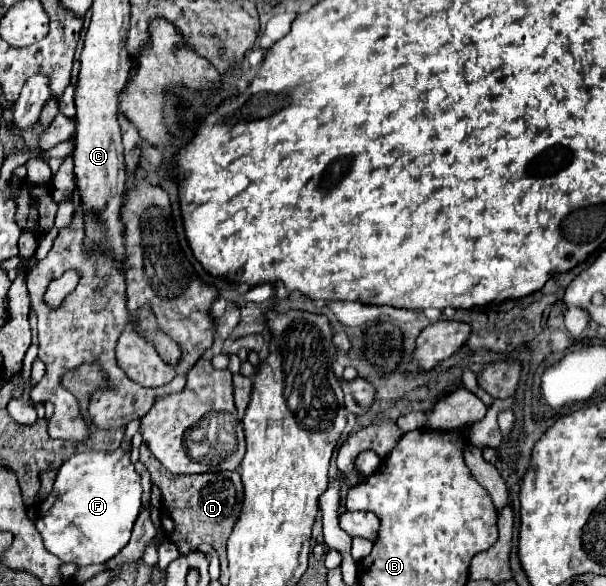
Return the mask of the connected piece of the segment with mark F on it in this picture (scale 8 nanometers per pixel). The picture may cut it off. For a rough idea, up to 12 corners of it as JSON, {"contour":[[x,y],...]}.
{"contour":[[132,448],[58,468],[36,528],[62,562],[108,562],[142,506]]}

